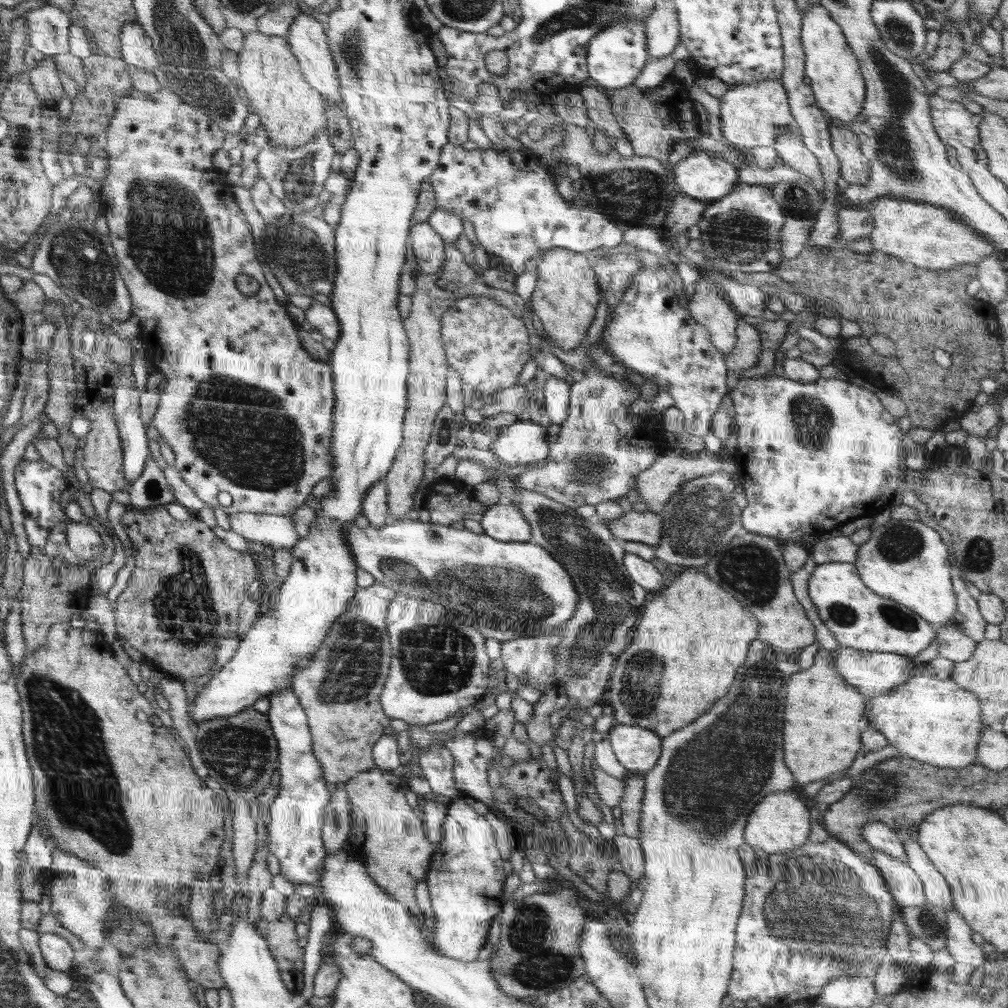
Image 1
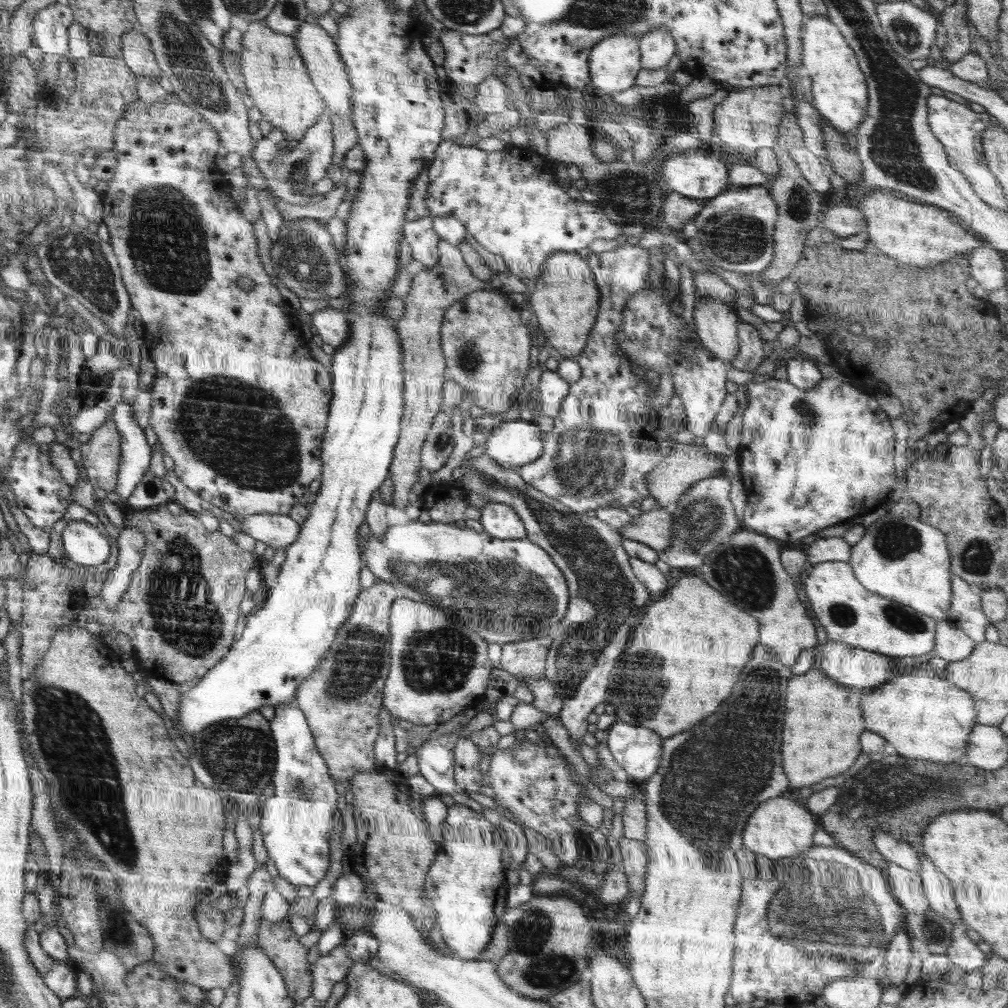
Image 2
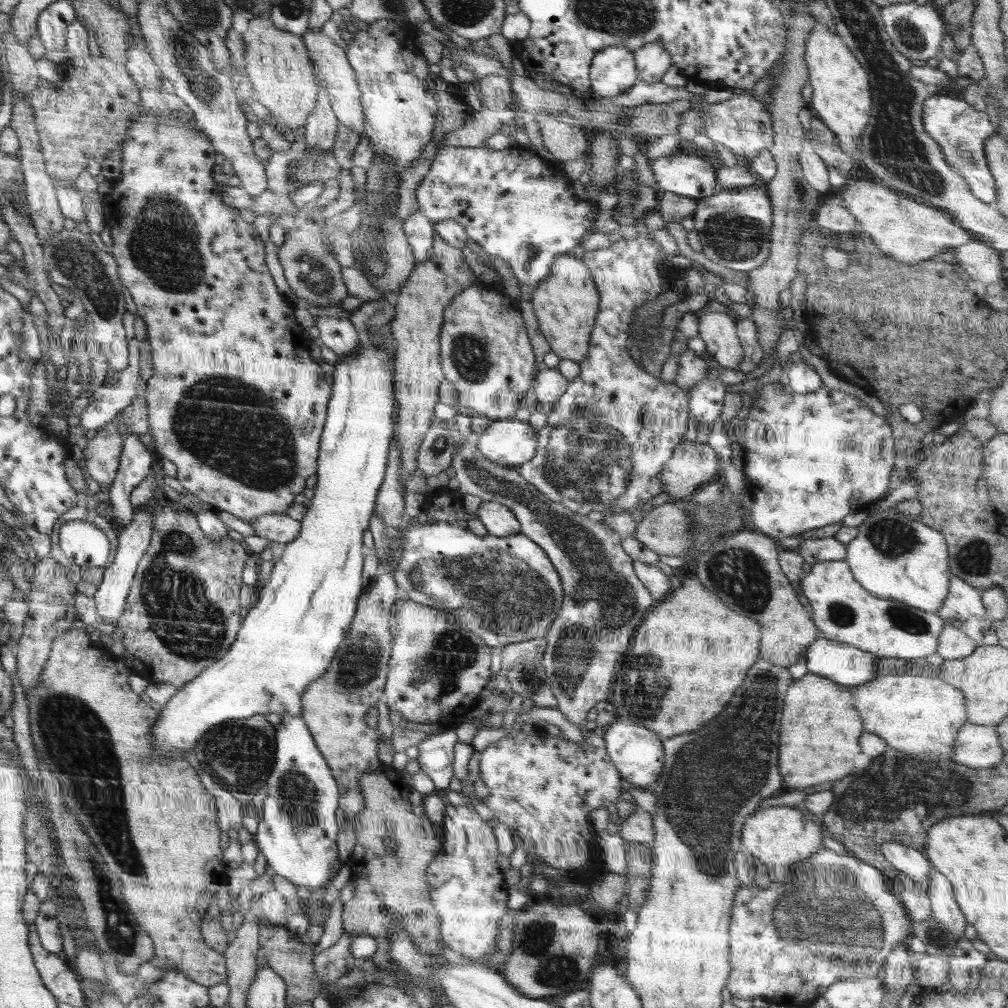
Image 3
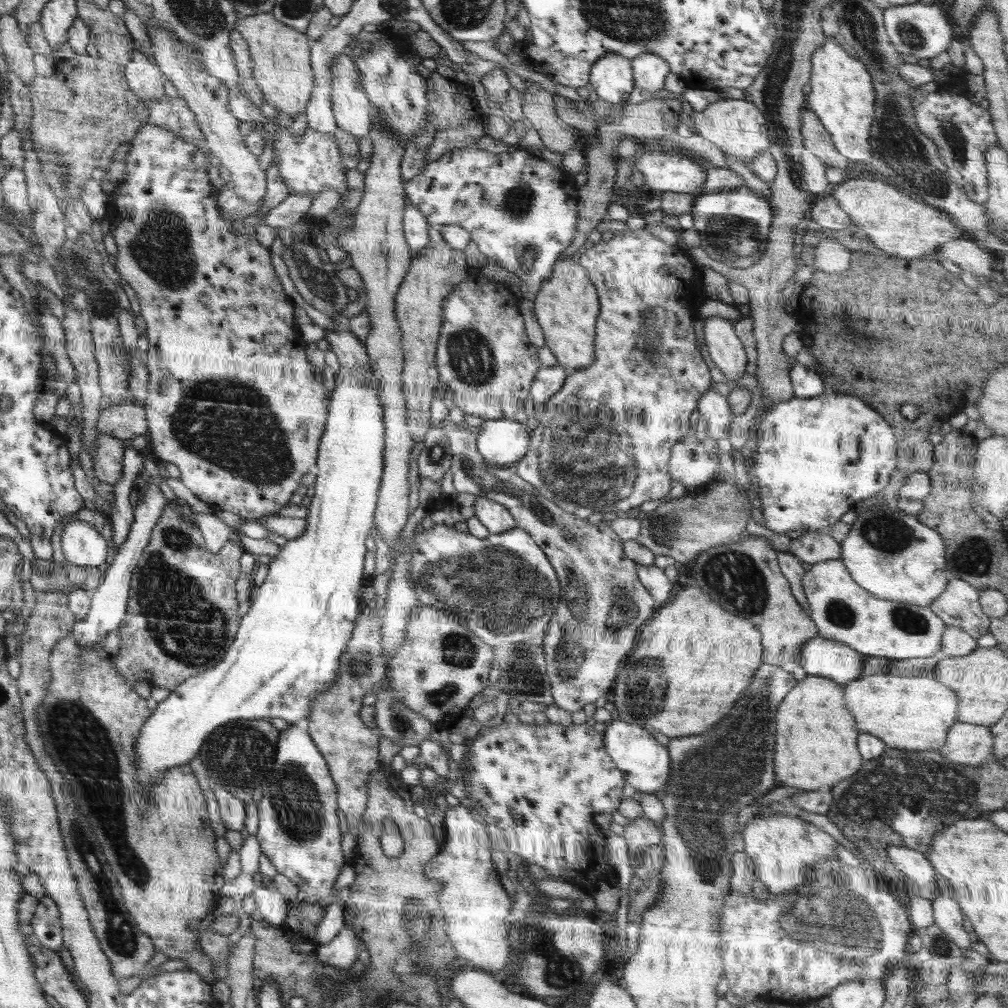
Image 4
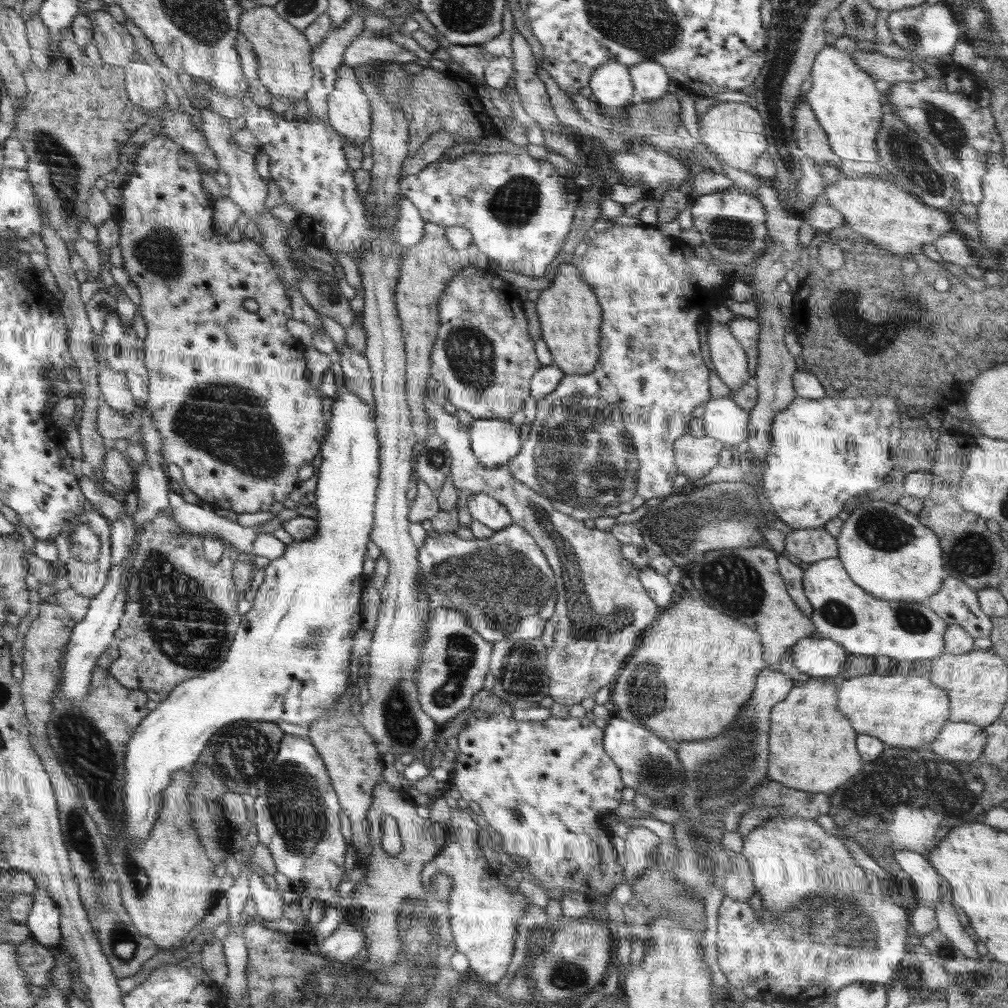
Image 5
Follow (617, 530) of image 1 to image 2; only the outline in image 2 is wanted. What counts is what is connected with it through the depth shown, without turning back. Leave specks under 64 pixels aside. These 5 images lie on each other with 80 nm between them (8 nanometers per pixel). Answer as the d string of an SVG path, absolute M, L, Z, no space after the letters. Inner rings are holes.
M667 508L644 511L618 532L622 539L637 540L656 552L664 552L674 537L674 517Z

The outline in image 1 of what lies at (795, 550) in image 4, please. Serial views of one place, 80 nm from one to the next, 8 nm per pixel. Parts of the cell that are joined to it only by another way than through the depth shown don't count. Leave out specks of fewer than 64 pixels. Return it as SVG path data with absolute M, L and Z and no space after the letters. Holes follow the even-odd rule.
M822 537L809 546L809 557L817 566L827 563L854 563L859 546L850 537Z

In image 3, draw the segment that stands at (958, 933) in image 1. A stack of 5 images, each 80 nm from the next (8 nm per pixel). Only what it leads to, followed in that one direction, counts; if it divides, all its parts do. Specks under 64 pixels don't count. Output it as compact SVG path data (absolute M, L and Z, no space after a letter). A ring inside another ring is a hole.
M965 936L957 939L955 949L949 957L950 972L947 987L964 994L970 984L971 971L980 970L988 960L984 953L972 945L970 939Z

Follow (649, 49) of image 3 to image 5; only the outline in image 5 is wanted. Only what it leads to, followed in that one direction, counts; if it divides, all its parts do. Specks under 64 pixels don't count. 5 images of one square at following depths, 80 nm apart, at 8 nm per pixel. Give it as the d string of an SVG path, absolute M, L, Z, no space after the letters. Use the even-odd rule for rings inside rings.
M644 60L629 68L636 101L654 101L668 93L670 78L662 65Z

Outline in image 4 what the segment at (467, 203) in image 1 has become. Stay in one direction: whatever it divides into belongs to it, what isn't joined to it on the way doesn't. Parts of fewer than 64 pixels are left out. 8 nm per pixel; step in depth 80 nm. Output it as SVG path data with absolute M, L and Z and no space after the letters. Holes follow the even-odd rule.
M476 147L451 150L447 154L444 154L439 160L430 162L421 174L416 175L408 181L404 181L403 189L405 190L407 198L411 200L411 204L426 217L428 224L440 226L455 224L465 228L470 233L472 242L477 244L478 250L480 250L482 254L485 254L489 260L497 259L502 267L508 270L508 272L515 274L521 279L522 283L525 283L534 290L551 276L553 266L555 262L559 260L560 253L564 252L564 250L571 245L573 236L577 231L579 213L577 202L579 199L579 191L574 176L562 168L529 153L524 148L519 148L512 153L502 152L502 154L491 154L484 150L478 150Z

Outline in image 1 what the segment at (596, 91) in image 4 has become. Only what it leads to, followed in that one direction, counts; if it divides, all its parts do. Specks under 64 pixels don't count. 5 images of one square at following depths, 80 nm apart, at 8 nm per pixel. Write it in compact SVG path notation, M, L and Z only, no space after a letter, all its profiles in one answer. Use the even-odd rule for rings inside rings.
M644 20L632 22L612 22L602 28L588 46L587 72L600 89L622 89L633 85L640 75L644 64L649 62L646 52Z

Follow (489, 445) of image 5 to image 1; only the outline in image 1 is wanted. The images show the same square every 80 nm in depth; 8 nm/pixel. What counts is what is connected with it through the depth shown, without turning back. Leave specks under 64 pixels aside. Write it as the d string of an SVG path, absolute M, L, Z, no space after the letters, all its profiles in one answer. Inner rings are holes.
M531 420L516 421L500 433L491 451L508 467L537 463L549 455L549 438L542 425Z

